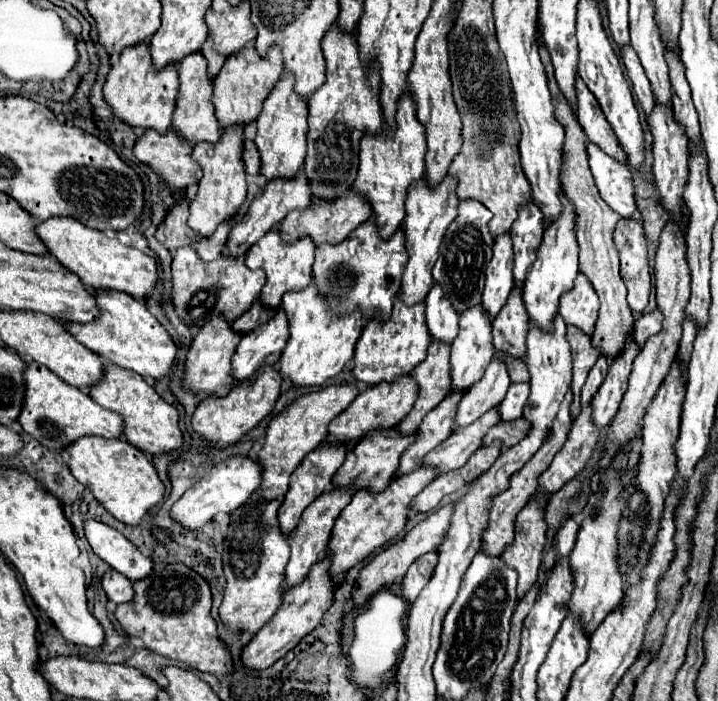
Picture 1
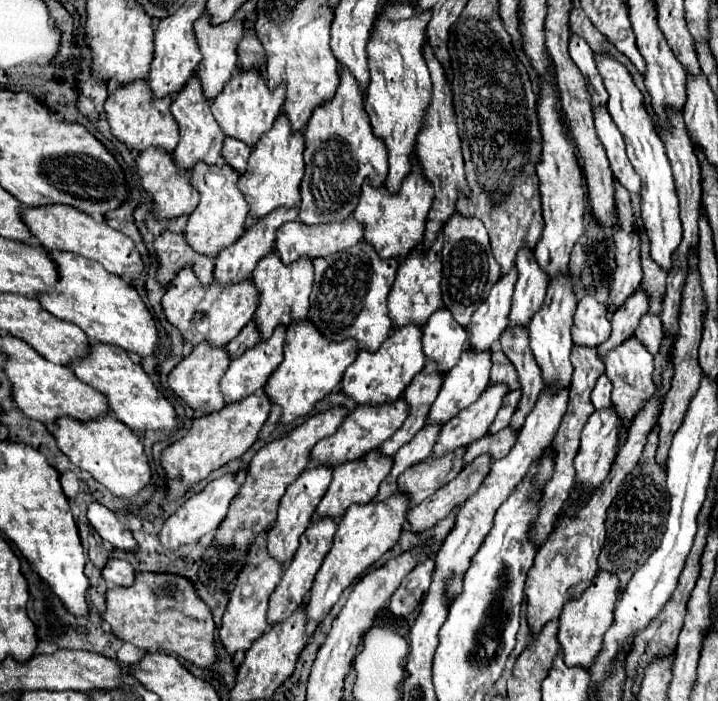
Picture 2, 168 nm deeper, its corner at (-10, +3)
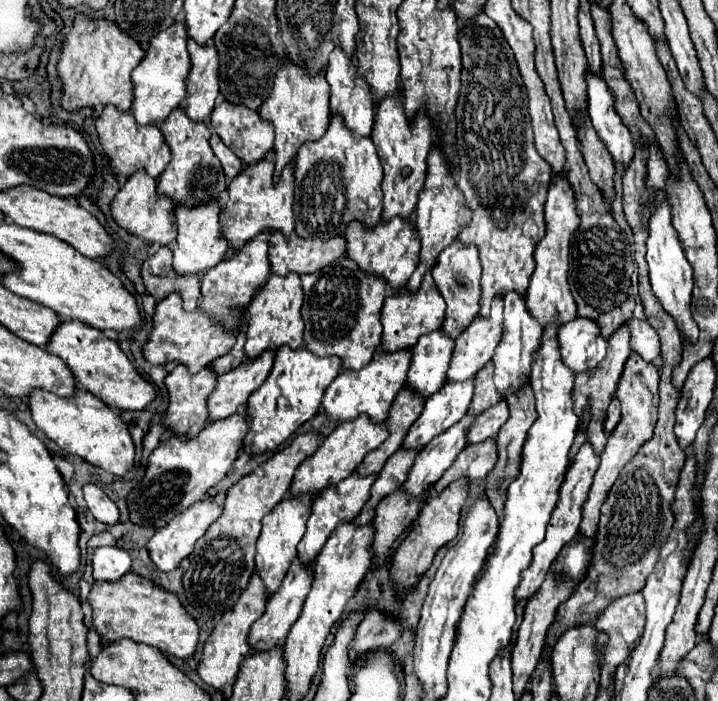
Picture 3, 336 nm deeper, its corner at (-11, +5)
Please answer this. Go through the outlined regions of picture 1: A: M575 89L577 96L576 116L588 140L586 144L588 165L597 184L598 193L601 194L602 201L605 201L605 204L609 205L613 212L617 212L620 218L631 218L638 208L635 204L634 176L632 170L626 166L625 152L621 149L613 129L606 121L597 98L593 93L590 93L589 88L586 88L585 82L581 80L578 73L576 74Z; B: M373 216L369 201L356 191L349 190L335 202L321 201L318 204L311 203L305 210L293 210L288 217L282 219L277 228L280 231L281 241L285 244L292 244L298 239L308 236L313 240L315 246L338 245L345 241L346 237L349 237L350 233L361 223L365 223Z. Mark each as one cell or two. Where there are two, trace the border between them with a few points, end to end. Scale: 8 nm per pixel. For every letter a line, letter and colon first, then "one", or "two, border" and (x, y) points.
A: two, border (588, 142), (598, 144), (608, 154), (625, 164)
B: one

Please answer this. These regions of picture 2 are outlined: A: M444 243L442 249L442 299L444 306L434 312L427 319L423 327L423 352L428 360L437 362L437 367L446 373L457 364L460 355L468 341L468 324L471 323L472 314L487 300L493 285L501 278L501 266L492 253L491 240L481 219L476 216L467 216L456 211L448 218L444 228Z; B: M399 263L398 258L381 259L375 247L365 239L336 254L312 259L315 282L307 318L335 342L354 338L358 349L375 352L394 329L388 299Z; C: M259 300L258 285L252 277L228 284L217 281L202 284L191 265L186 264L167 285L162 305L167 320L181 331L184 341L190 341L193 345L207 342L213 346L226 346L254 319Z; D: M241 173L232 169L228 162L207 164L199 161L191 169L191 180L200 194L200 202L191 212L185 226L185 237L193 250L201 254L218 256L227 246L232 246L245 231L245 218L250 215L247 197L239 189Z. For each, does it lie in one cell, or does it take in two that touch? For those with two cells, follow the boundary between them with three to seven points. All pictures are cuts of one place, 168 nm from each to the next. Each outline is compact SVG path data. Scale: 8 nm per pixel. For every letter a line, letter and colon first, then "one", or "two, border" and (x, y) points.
A: two, border (444, 306), (448, 307), (452, 316), (466, 328)
B: one
C: one
D: one

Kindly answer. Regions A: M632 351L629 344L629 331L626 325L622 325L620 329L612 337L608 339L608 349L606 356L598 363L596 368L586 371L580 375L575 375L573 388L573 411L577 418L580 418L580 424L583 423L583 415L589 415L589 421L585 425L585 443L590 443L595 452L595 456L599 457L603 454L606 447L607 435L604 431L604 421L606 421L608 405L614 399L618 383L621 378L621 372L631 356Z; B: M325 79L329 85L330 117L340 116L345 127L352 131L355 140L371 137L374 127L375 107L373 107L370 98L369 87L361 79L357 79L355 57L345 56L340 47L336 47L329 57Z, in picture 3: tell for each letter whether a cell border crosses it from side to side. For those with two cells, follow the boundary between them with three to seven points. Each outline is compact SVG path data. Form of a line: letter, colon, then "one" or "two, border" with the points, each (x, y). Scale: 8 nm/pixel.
A: one
B: one

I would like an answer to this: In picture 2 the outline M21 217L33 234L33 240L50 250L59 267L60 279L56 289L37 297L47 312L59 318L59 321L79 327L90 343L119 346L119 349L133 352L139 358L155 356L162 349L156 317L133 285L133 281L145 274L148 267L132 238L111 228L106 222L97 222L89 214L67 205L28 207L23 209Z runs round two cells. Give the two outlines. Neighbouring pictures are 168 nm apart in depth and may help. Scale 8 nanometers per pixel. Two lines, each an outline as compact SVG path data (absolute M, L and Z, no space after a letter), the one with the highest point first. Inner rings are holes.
M67 205L28 207L23 209L21 217L33 234L33 240L50 250L50 253L73 253L97 261L108 273L124 277L130 282L148 270L132 238L111 228L106 222L97 222L81 210Z
M52 253L52 257L59 267L59 284L52 292L37 297L47 312L79 327L90 343L119 346L139 358L155 356L162 349L156 317L133 282L108 273L97 261L73 253Z

